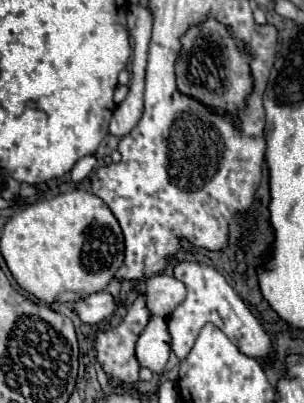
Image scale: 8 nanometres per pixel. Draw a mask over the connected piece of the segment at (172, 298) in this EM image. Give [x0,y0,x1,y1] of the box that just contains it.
[137,275,185,317]

